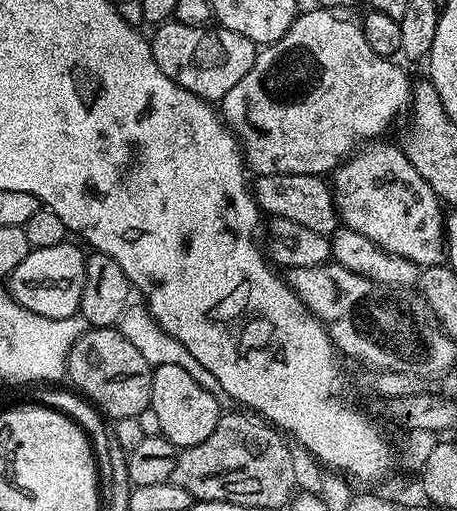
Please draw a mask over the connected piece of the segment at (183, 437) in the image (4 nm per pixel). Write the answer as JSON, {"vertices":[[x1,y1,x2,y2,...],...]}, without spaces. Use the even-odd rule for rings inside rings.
{"vertices":[[157,365,153,370,150,407,161,423,162,436,180,451,205,443,205,439,213,435,213,427,217,427,221,416,217,399,213,399,213,395,209,395,209,391,205,391,205,387,196,383,182,367]]}

